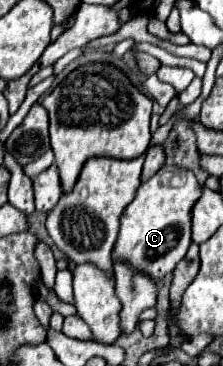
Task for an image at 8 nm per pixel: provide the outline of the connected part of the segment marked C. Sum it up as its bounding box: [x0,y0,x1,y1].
[111,166,201,282]

